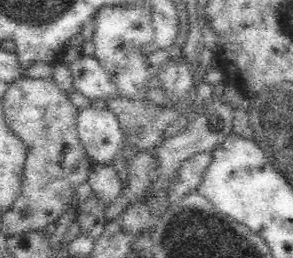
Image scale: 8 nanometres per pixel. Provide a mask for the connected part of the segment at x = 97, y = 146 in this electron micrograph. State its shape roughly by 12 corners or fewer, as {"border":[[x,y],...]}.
{"border":[[78,108],[76,132],[92,166],[126,142],[112,110]]}

